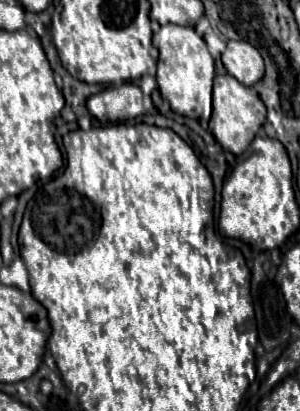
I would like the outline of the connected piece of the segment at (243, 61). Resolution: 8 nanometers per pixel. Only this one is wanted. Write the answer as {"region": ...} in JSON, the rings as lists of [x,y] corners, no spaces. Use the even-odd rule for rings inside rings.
{"region":[[[229,40],[221,60],[227,72],[245,86],[253,86],[265,74],[261,54],[257,52],[257,48],[253,48],[249,42],[243,40]]]}

